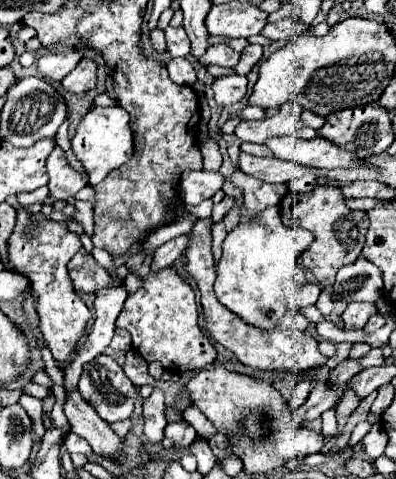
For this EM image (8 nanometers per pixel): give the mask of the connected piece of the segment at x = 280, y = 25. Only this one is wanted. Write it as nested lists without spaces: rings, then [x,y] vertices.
[[[286,17],[286,19],[280,19],[276,23],[266,23],[266,27],[262,29],[262,35],[278,41],[278,39],[292,39],[296,35],[300,35],[302,31],[306,31],[310,25],[308,23],[300,23],[298,19],[292,19]]]

